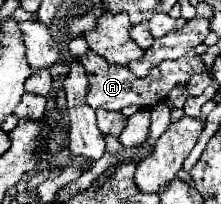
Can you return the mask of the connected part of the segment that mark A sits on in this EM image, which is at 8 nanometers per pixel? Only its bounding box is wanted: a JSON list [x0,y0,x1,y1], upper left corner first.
[79,51,203,111]

